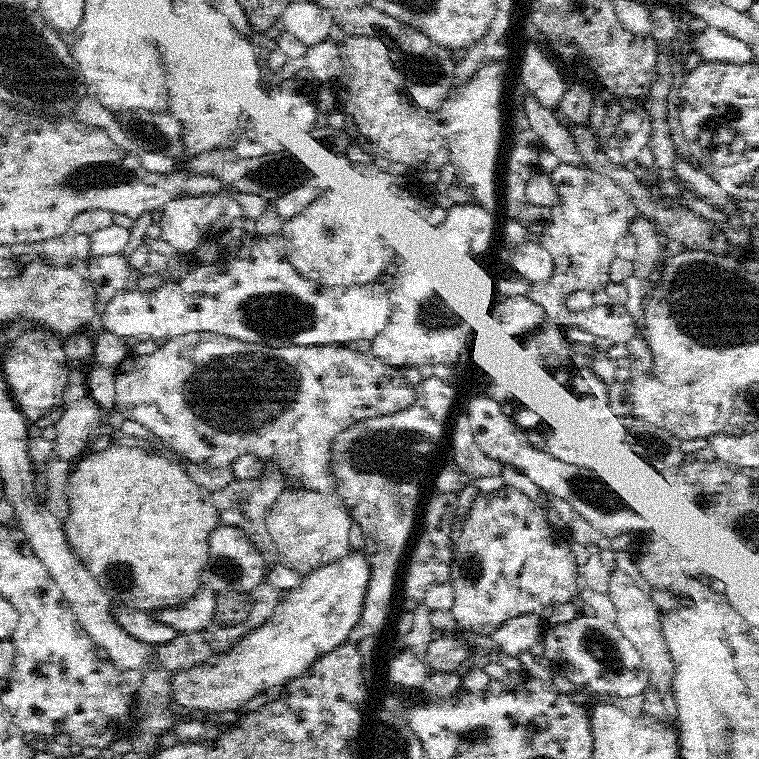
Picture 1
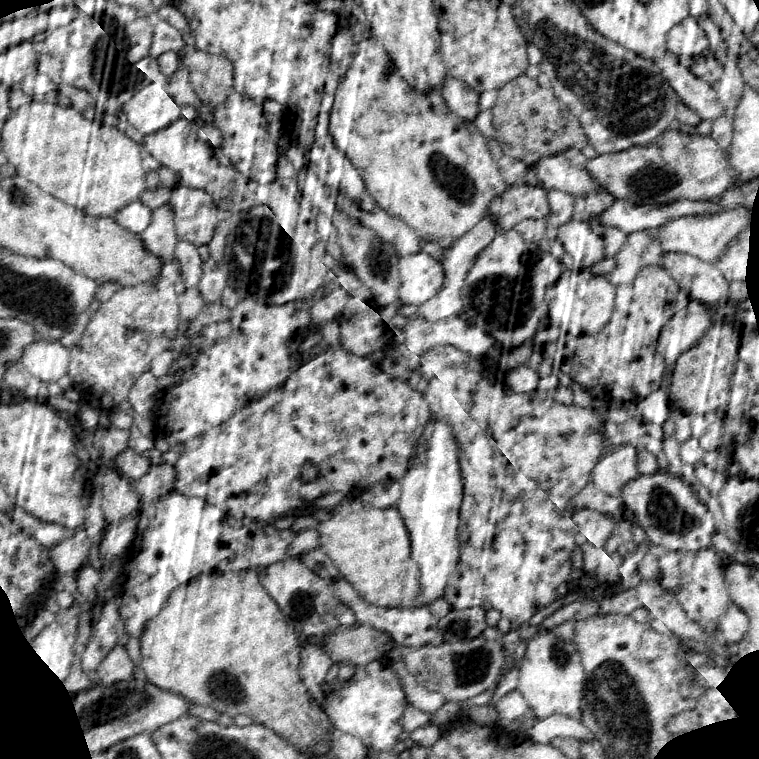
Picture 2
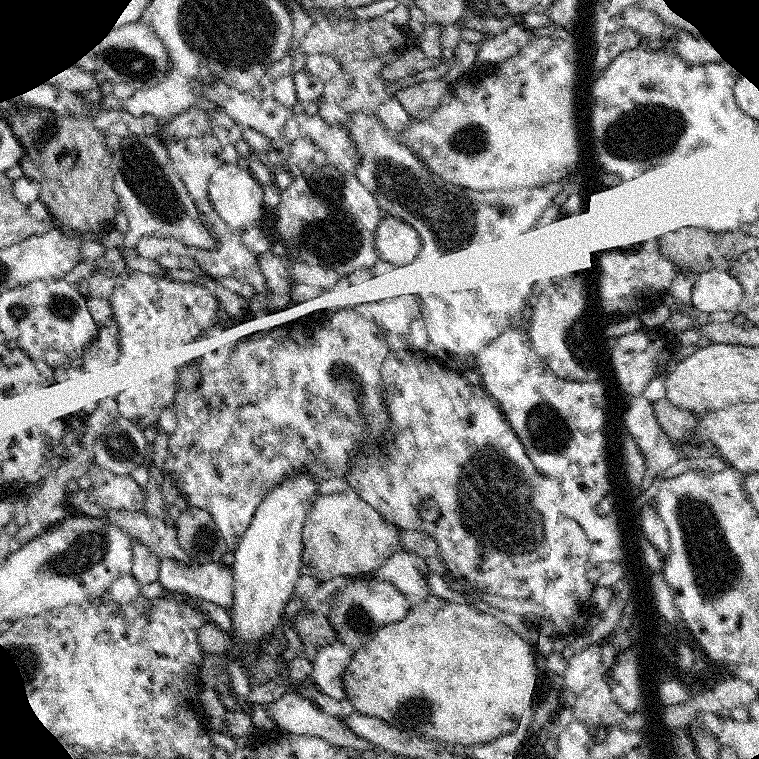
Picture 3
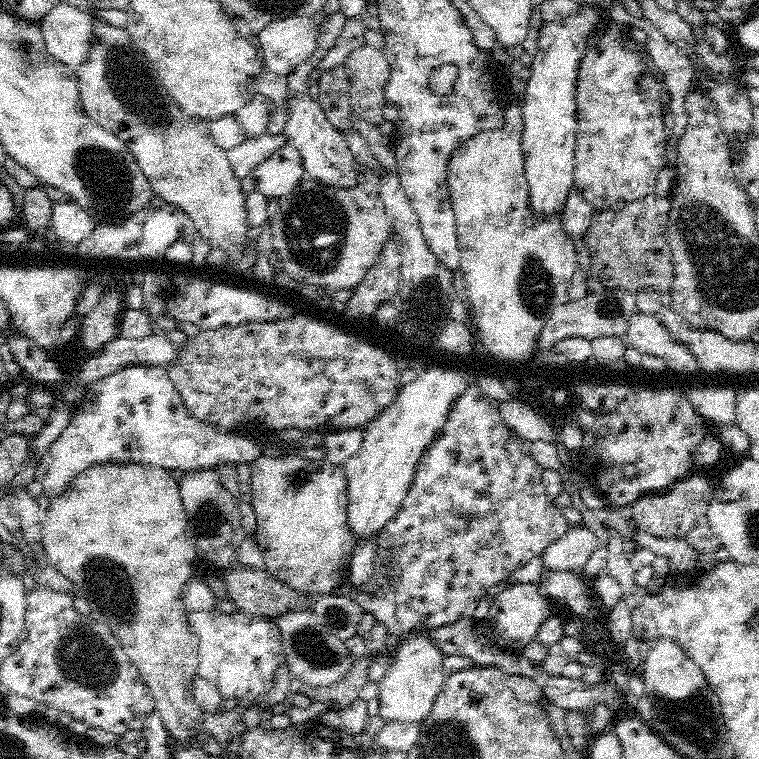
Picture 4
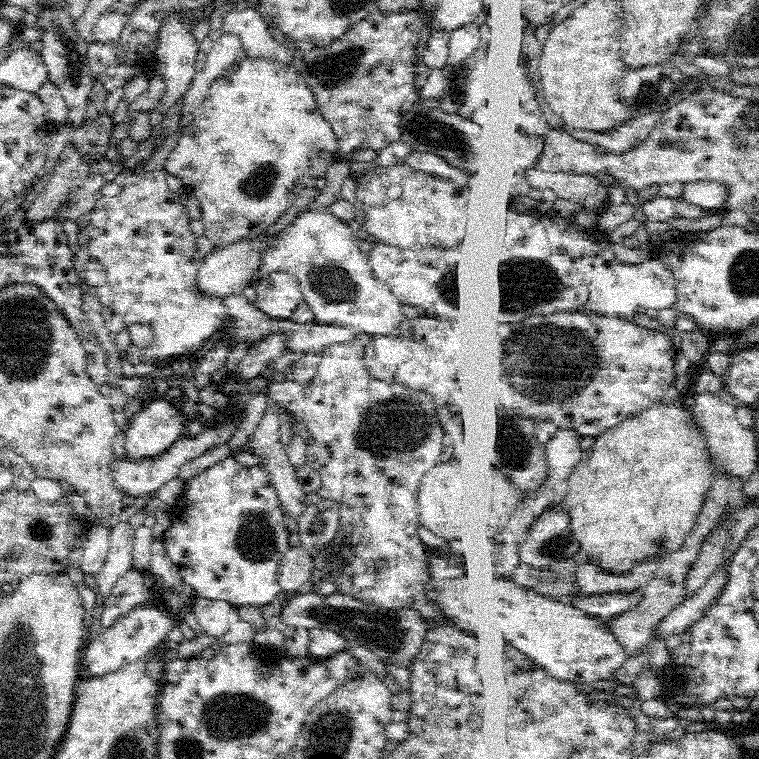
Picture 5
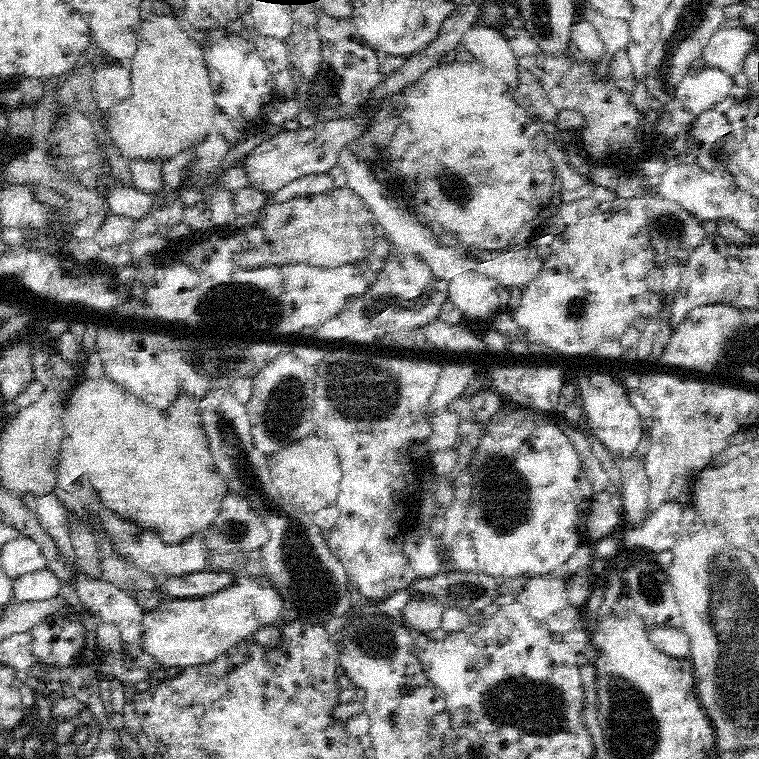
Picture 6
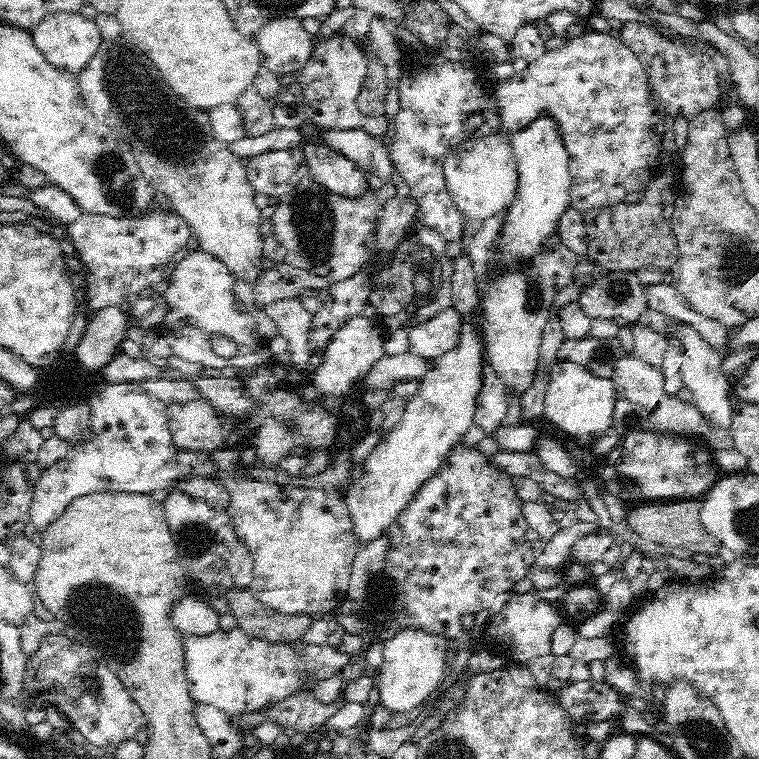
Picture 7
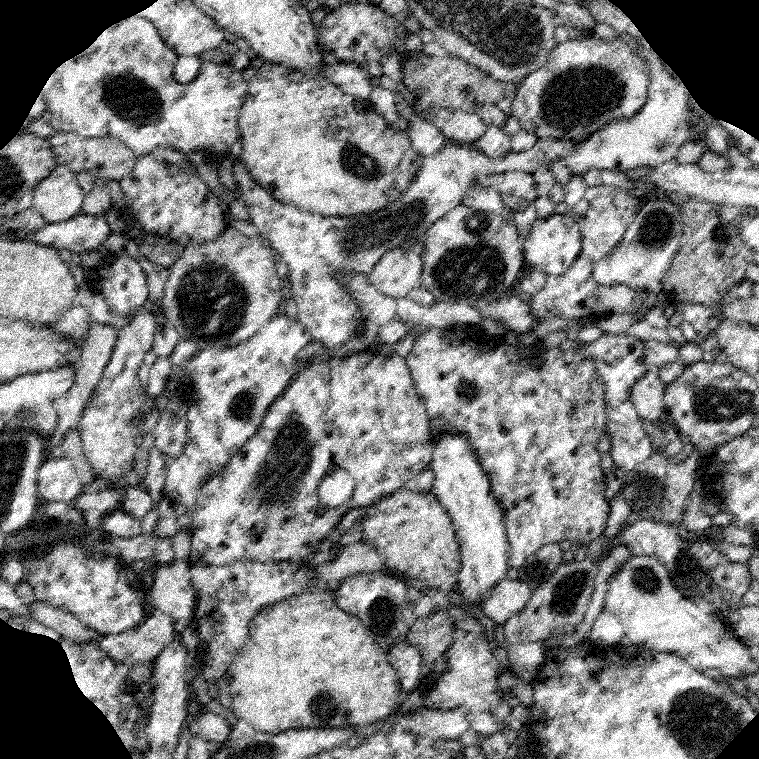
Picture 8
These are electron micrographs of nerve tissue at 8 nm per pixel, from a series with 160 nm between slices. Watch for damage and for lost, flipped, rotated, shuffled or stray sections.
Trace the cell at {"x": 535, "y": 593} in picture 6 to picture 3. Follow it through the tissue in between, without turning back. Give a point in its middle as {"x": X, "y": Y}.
{"x": 101, "y": 353}

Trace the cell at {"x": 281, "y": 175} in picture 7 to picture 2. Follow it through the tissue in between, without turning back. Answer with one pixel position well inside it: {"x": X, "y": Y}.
{"x": 197, "y": 214}

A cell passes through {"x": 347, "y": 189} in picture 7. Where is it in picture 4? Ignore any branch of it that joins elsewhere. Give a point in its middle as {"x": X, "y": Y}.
{"x": 325, "y": 154}

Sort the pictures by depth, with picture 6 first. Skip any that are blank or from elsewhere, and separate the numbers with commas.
6, 5, 1, 3, 8, 2, 4, 7

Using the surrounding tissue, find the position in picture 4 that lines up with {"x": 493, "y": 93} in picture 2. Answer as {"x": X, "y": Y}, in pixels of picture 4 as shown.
{"x": 605, "y": 200}

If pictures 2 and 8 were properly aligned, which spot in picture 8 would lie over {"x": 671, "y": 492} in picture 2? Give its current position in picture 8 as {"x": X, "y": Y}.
{"x": 704, "y": 385}

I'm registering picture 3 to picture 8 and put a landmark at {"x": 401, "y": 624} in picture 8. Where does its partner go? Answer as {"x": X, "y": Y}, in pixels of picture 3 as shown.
{"x": 338, "y": 624}

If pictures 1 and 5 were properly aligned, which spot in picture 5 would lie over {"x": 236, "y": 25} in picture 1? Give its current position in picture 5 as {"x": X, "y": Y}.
{"x": 556, "y": 18}

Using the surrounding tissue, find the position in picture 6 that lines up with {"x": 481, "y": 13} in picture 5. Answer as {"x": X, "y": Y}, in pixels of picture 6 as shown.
{"x": 250, "y": 28}

